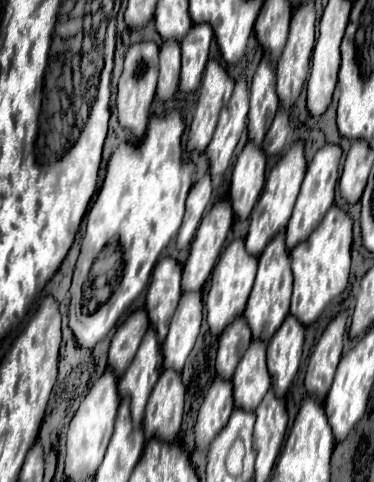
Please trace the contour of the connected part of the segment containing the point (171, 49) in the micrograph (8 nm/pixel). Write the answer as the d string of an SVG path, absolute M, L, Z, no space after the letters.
M164 42L160 46L160 78L158 78L158 98L170 100L178 90L180 80L180 44L178 42Z

